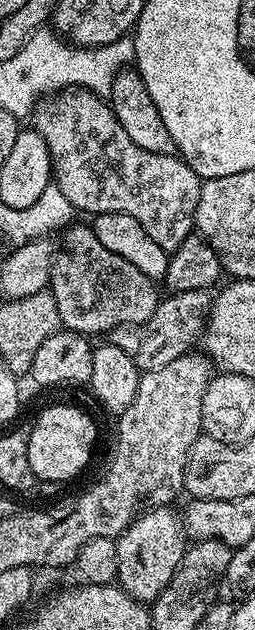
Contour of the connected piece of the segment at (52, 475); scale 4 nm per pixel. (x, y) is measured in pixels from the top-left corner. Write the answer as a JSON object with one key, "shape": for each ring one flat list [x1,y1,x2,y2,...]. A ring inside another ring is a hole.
{"shape":[[46,406,38,414,38,419,30,426,28,440,28,460,32,463,35,479,46,482,70,482,90,462,90,453,94,450,94,441,98,438,98,430,94,422,78,406]]}

